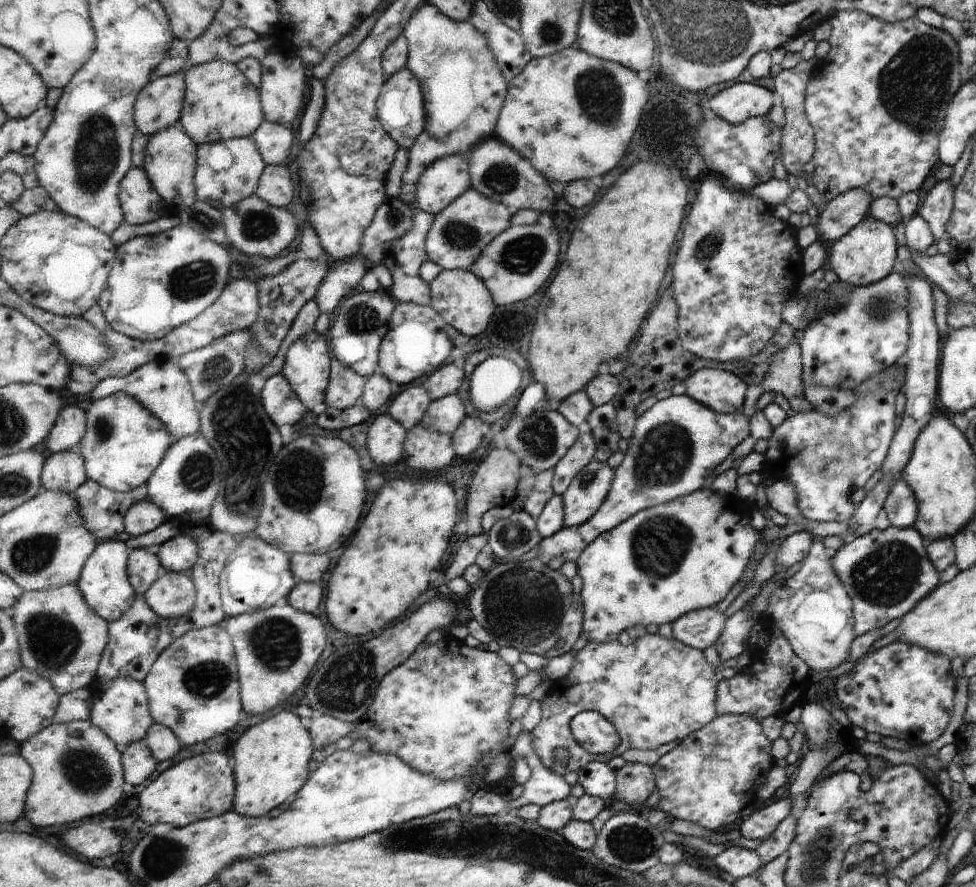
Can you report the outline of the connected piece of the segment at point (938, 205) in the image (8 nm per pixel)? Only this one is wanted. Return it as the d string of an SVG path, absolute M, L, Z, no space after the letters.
M945 180L937 182L919 204L917 214L925 218L925 222L931 222L931 232L935 242L941 240L941 236L945 236L947 232L947 222L953 214L953 202L955 200L953 200L951 180Z

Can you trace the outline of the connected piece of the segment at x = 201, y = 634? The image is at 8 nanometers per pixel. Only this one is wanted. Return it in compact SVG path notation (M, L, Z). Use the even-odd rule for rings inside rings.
M225 626L195 628L177 638L145 678L155 722L169 726L187 744L205 742L237 726L243 714L243 694L235 656L235 644Z

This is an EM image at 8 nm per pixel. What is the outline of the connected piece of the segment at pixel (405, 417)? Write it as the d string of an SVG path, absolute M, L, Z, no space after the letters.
M409 386L403 390L391 404L389 414L405 424L405 428L411 432L413 428L421 426L427 410L433 404L433 394L425 386Z

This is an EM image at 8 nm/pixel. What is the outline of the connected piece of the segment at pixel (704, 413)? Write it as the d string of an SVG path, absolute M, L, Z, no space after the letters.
M669 396L655 402L643 416L637 418L633 436L629 438L627 452L621 464L613 470L611 490L607 500L597 510L597 514L579 528L561 528L555 538L545 538L537 548L537 556L549 562L553 556L563 556L563 560L577 560L581 552L595 542L601 534L607 534L615 526L627 522L627 518L639 514L641 510L663 506L675 500L675 496L687 496L697 490L705 476L717 468L733 448L749 436L749 418L743 410L731 414L719 414L713 408L699 404L689 396Z

